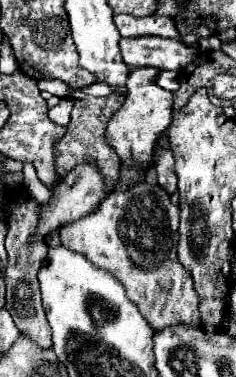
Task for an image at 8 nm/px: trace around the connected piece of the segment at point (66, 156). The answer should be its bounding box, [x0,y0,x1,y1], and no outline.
[56,90,124,188]

